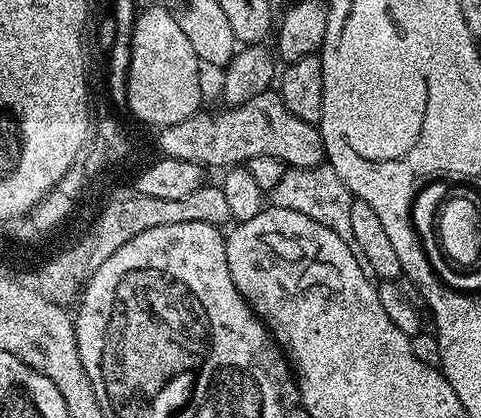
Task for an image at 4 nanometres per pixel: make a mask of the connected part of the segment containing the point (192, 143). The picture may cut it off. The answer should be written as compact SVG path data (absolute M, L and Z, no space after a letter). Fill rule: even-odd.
M279 92L254 95L248 102L226 110L209 121L197 115L171 126L167 132L174 143L175 156L201 167L247 163L254 156L270 156L293 169L314 169L325 164L324 141L319 128L313 122L298 119L298 115L286 107Z

